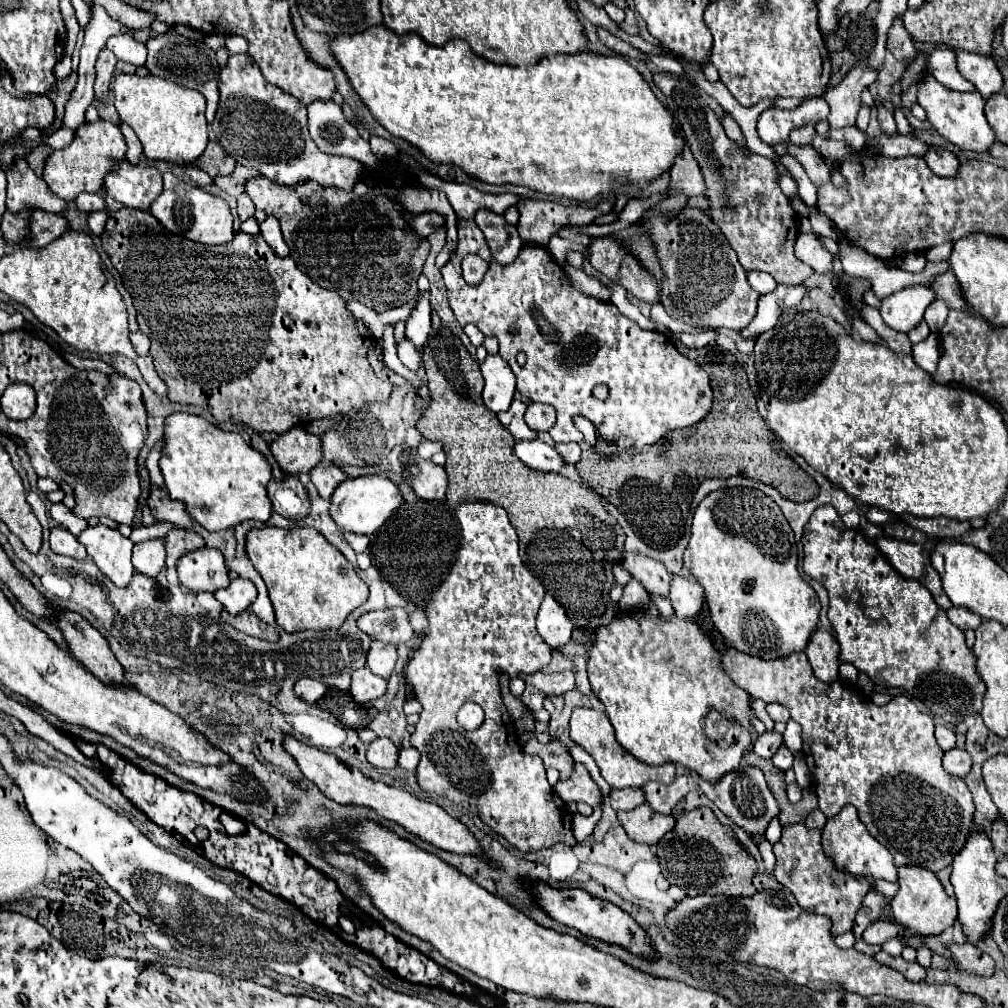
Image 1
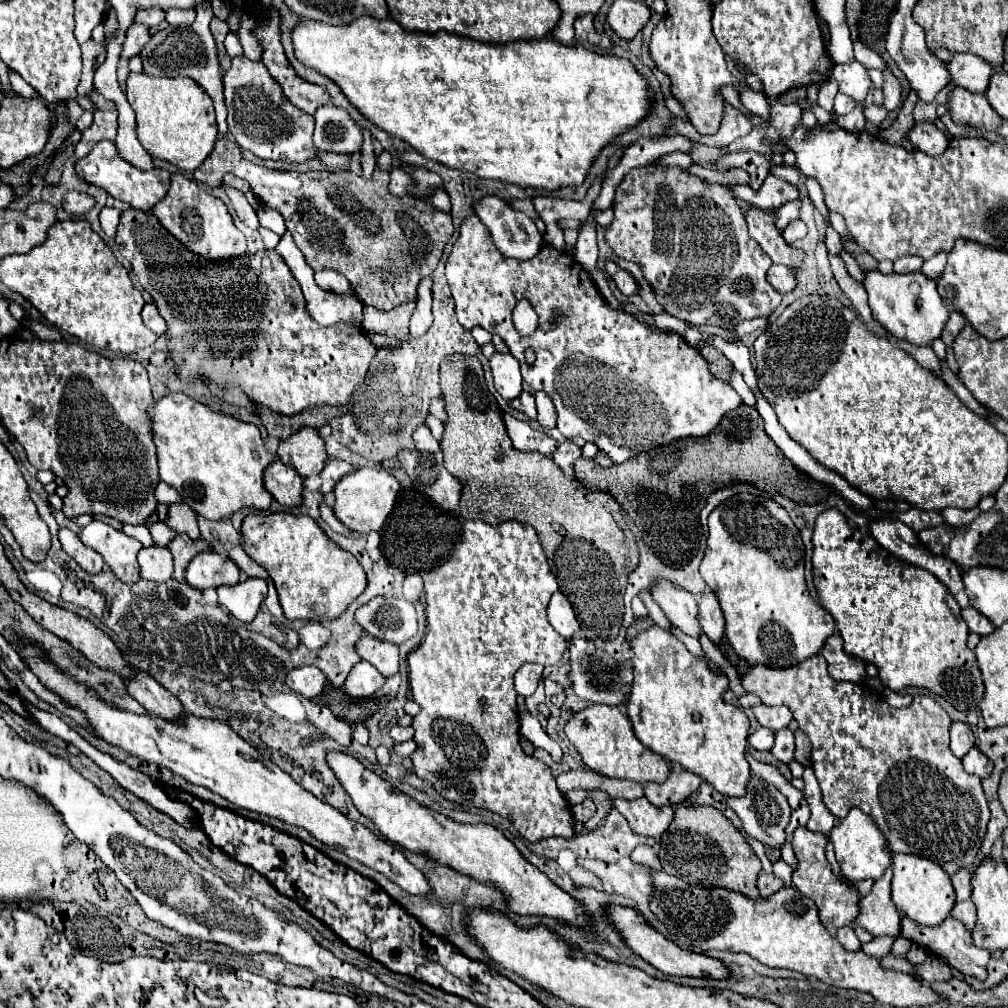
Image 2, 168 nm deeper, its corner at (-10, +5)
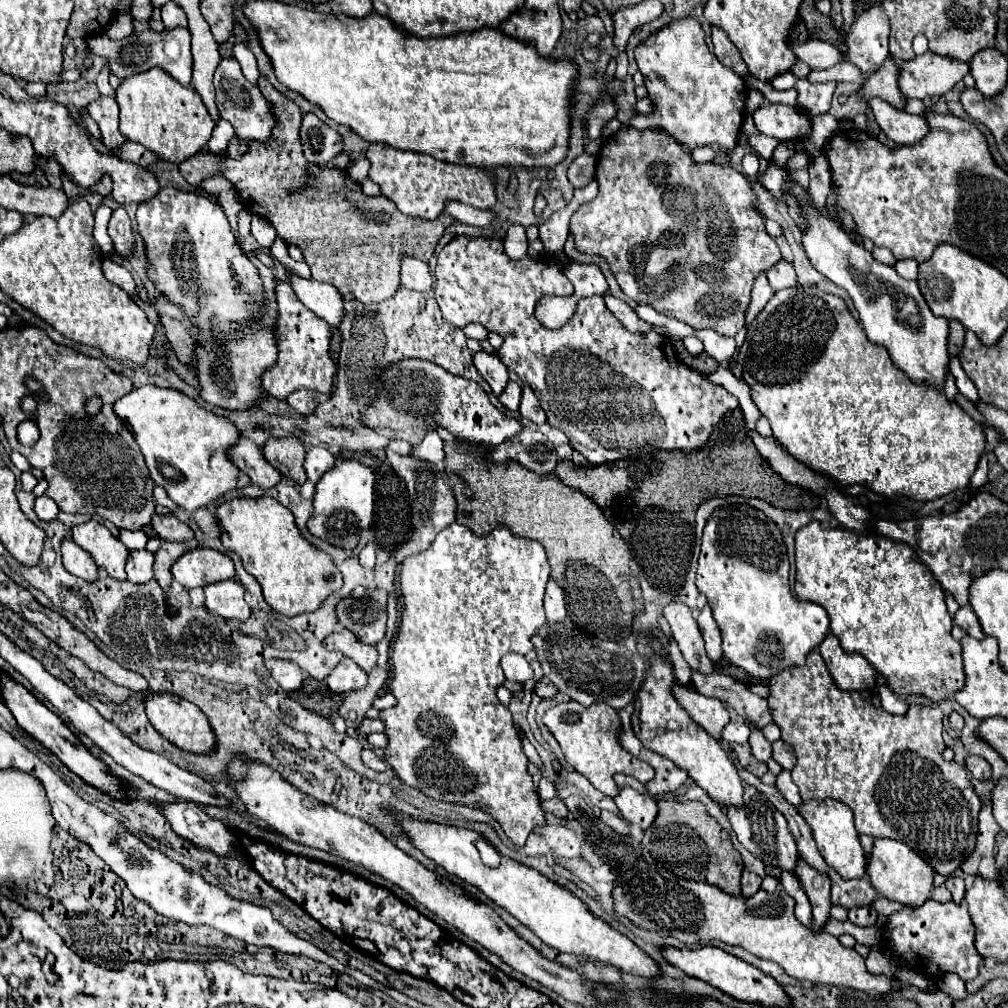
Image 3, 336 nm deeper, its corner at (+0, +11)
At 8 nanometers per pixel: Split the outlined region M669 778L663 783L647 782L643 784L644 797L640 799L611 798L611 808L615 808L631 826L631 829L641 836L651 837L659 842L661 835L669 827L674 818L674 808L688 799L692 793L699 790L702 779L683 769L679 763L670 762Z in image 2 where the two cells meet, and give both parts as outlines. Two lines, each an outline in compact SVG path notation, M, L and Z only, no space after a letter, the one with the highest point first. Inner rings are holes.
M670 762L669 778L663 783L647 782L643 784L644 797L655 807L678 806L699 790L702 779L683 769L679 763Z
M611 798L611 808L615 808L641 836L651 837L659 842L661 835L674 818L674 806L655 807L648 799Z

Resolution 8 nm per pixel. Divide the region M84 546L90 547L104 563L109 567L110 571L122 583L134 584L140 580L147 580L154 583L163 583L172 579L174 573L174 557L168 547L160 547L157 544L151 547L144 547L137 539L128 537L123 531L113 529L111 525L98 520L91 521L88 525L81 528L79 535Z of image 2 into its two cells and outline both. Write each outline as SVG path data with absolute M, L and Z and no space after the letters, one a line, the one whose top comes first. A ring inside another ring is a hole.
M98 520L81 528L79 538L103 558L119 581L130 584L140 581L137 555L143 545L137 539Z
M157 544L141 548L137 555L140 580L163 583L172 579L174 573L174 557L168 547Z

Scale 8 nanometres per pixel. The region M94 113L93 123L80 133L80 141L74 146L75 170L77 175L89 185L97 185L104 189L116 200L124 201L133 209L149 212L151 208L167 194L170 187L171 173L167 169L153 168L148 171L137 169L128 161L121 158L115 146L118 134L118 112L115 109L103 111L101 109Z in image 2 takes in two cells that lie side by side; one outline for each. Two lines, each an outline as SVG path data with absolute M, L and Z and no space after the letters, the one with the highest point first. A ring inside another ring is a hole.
M101 109L94 113L93 123L80 133L80 141L74 146L74 158L81 159L89 154L89 151L100 143L107 140L115 142L118 134L118 112L115 109L103 111Z
M107 140L97 143L88 155L76 159L75 170L77 175L89 185L97 185L116 200L124 201L124 203L131 205L131 208L140 209L144 212L149 212L154 205L163 200L170 187L172 175L167 169L163 168L153 168L148 171L137 169L119 156L115 142Z

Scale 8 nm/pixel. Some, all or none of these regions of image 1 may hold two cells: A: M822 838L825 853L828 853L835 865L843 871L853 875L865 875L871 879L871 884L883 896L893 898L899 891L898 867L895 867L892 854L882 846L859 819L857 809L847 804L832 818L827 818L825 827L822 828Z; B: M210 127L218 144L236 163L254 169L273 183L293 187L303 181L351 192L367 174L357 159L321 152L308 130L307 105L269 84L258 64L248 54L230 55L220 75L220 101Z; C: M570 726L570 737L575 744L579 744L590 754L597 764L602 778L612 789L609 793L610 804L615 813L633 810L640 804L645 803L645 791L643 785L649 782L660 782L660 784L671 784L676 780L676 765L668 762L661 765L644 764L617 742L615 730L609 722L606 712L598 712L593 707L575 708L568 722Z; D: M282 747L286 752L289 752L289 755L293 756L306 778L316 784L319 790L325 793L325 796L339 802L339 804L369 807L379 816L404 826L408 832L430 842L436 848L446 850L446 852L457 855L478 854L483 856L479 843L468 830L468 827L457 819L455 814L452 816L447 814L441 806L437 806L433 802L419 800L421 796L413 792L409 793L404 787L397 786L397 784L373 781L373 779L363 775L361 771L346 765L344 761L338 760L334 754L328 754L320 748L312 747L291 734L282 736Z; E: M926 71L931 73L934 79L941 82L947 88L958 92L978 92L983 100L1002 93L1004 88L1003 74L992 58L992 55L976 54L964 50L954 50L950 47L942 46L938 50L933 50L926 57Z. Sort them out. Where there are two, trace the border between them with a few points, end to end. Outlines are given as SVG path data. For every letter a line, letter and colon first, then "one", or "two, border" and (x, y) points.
A: two, border (870, 878), (881, 877), (884, 880), (896, 882)
B: one
C: two, border (641, 787), (627, 786), (612, 789)
D: one
E: two, border (955, 50), (957, 68), (973, 84), (976, 91)

